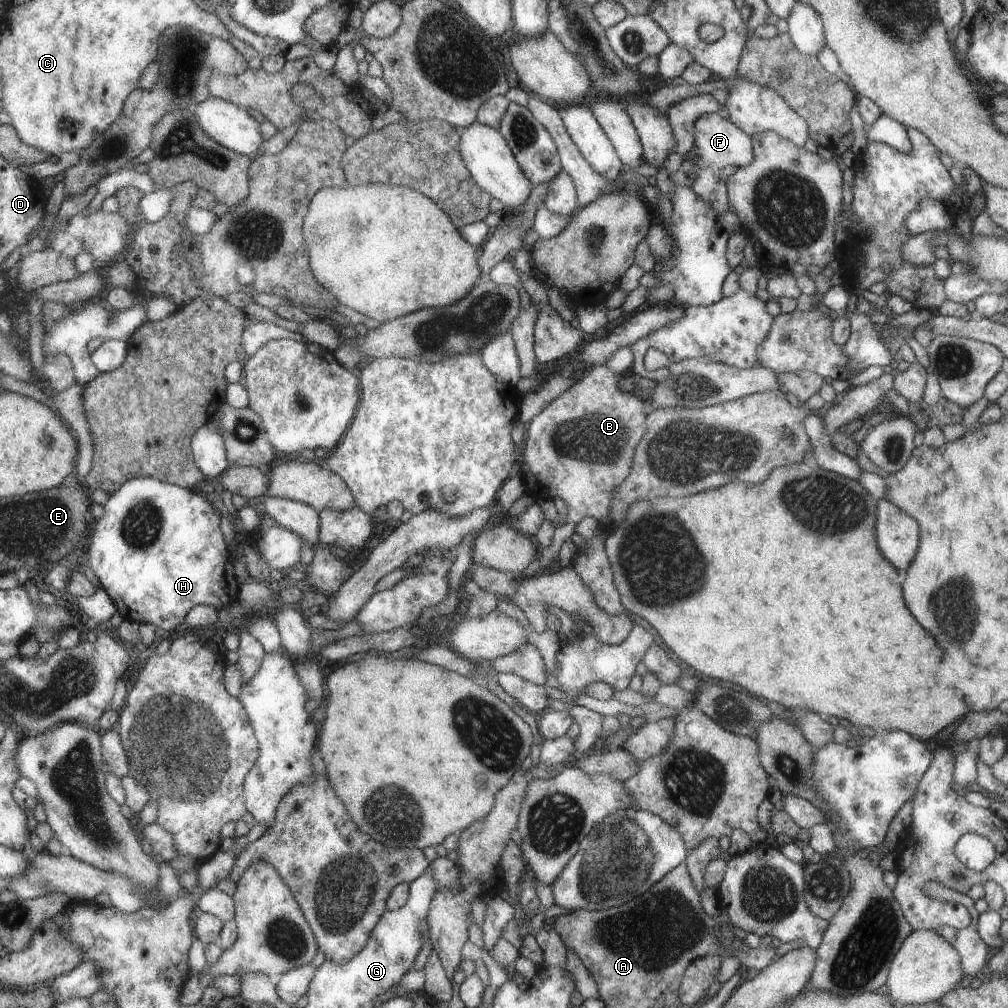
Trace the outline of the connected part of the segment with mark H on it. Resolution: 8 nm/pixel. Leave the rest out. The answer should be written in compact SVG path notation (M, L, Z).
M133 478L130 482L126 482L124 486L120 486L120 490L116 490L109 496L104 504L104 516L100 520L96 520L94 534L90 544L88 544L88 567L94 571L101 584L101 588L110 596L114 606L127 623L148 623L165 630L166 635L176 626L180 626L184 622L188 612L197 605L212 606L216 611L222 610L224 606L230 606L236 598L236 588L238 584L234 582L234 572L232 572L232 560L230 560L230 552L228 546L224 542L222 530L220 530L220 518L216 514L216 510L212 508L206 497L200 494L190 492L186 487L180 487L177 484L167 483L165 480L154 478Z

